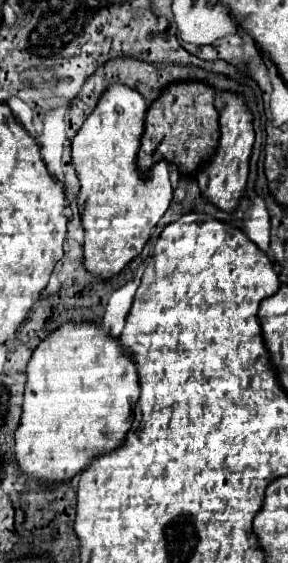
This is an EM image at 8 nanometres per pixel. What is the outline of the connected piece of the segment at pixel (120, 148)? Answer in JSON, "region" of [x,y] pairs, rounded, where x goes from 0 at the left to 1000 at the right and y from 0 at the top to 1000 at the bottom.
{"region":[[[396,147],[250,247],[250,290],[278,318],[271,371],[299,410],[292,474],[354,499],[403,492],[465,456],[486,453],[528,407],[597,357],[597,329],[583,293],[569,286],[528,297],[514,318],[493,318],[472,300],[472,272],[500,233],[500,201],[500,172],[424,147]]]}

